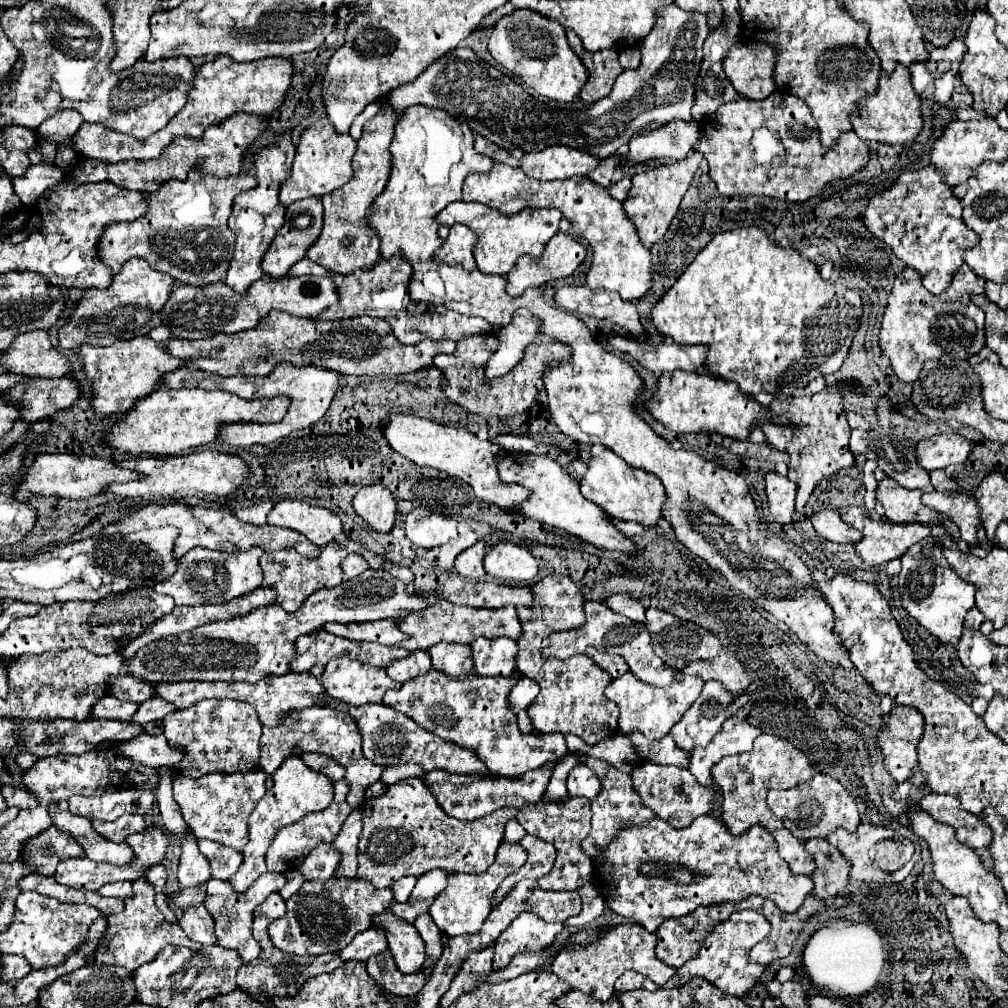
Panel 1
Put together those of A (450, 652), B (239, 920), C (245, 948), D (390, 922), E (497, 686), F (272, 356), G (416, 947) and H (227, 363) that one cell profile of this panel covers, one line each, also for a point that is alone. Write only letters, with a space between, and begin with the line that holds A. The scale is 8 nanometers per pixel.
A
B C
D G
E
F H

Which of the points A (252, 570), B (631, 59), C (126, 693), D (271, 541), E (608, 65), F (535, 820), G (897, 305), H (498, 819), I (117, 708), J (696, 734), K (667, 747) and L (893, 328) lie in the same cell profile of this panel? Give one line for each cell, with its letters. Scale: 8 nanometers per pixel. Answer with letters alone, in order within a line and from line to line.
A
B
C
D
E
F
G L
H
I
J
K

